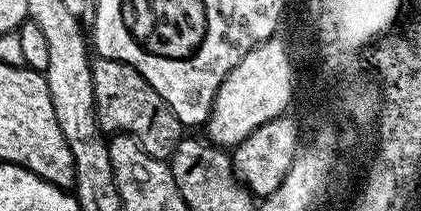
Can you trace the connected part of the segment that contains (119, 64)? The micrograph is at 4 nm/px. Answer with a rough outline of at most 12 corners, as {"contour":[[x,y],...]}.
{"contour":[[93,58],[96,120],[171,160],[186,128],[128,63]]}

